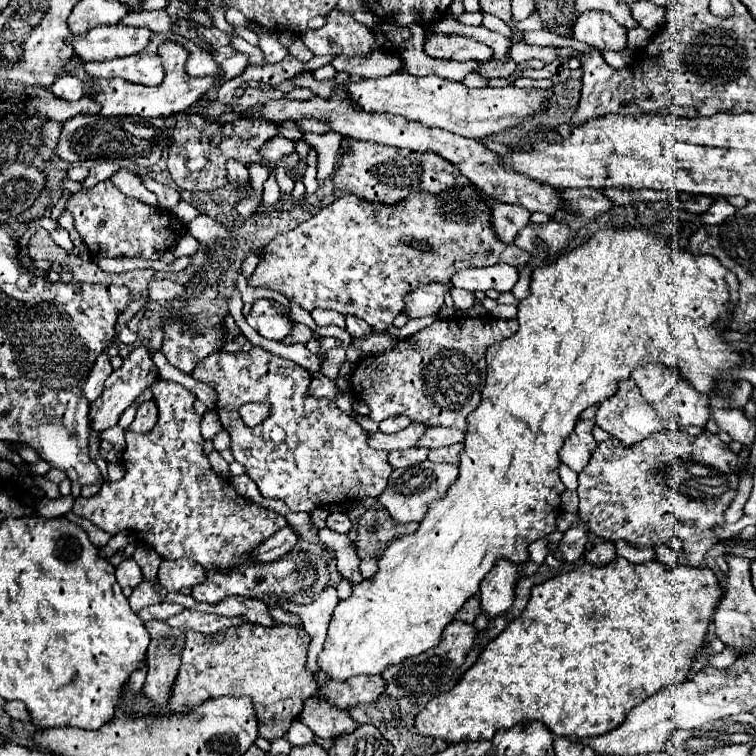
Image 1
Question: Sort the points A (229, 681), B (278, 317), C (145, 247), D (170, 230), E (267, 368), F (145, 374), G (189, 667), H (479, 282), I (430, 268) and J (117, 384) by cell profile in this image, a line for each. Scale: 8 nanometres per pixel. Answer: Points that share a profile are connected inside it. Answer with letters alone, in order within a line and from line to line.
A G
B
C D
E
F J
H
I

